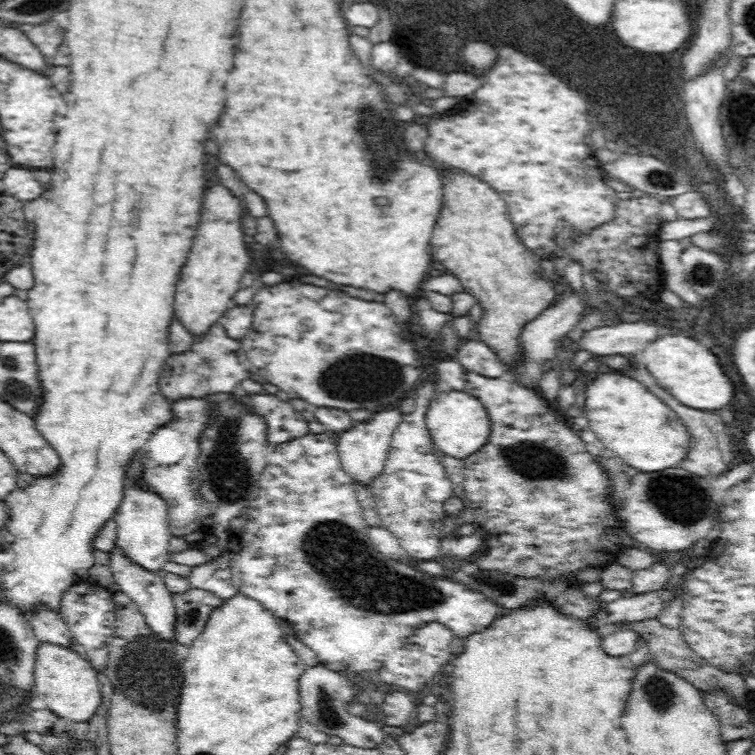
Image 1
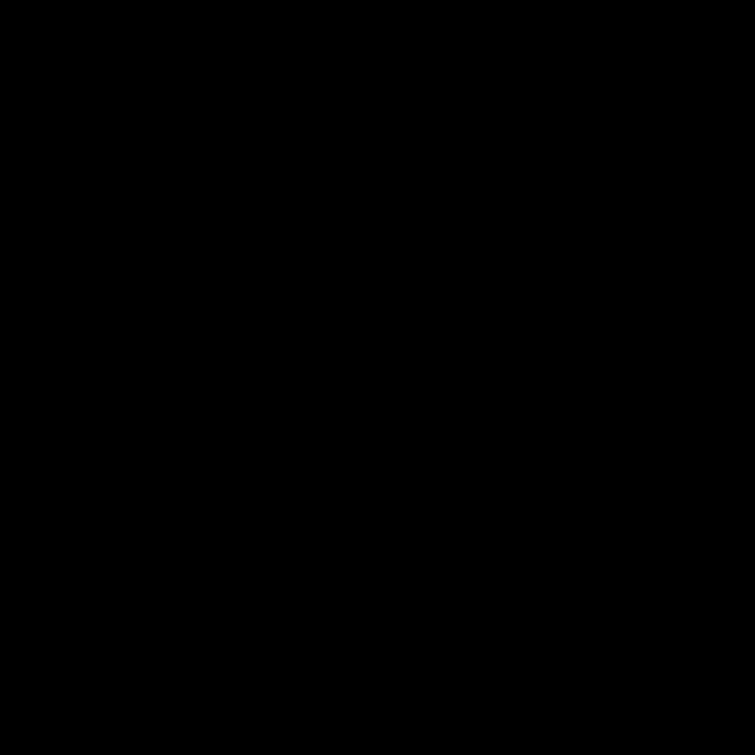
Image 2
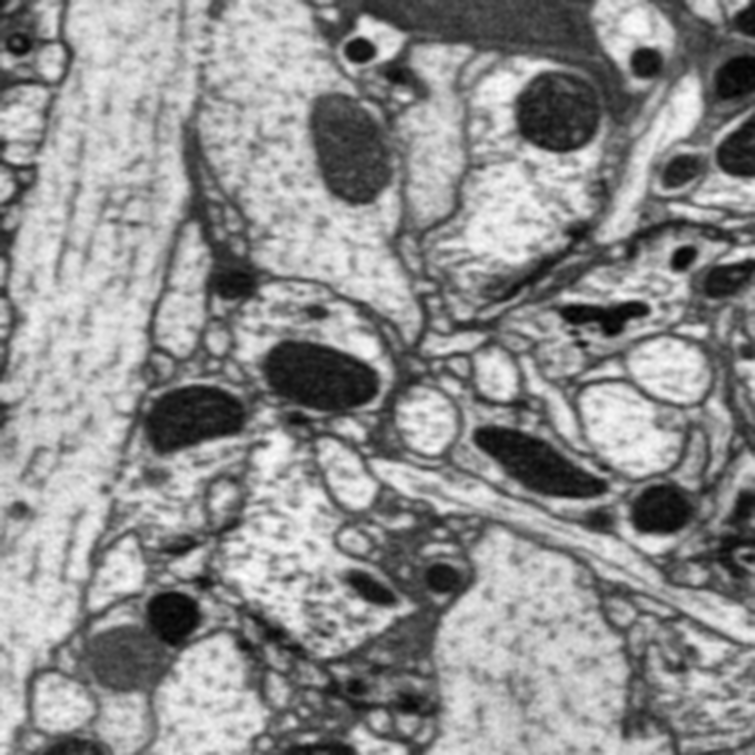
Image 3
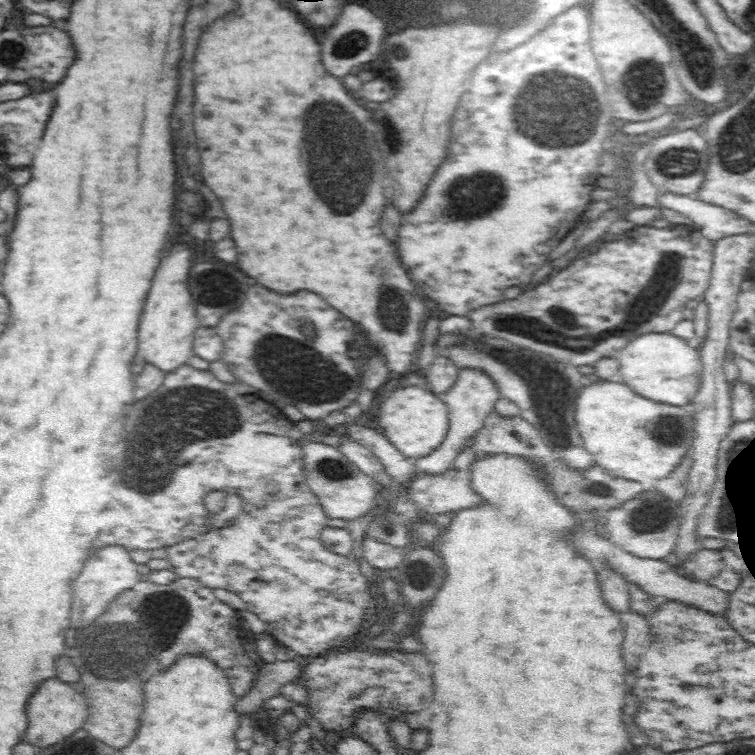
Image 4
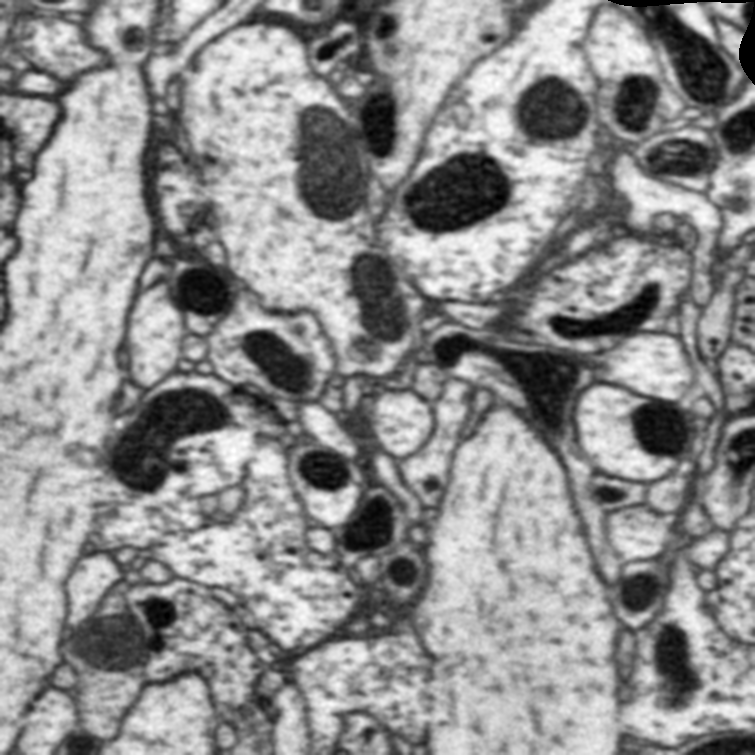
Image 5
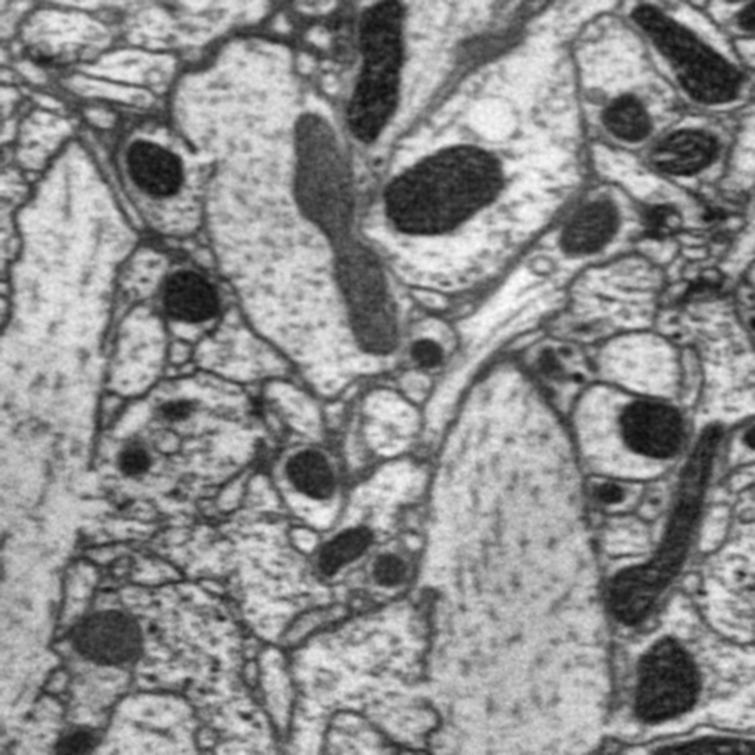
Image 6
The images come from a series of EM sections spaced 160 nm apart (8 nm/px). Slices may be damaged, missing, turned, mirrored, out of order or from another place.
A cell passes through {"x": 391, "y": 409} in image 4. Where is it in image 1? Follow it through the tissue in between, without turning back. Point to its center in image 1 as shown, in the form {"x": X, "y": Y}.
{"x": 459, "y": 425}

